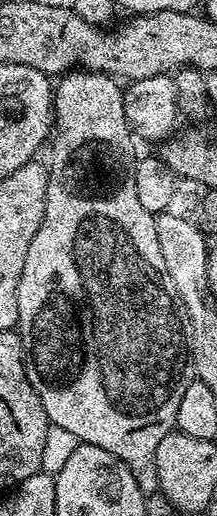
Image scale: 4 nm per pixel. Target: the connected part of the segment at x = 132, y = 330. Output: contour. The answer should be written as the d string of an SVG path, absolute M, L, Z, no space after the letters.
M73 69L59 76L54 87L54 138L50 143L52 163L50 162L46 185L46 209L38 233L34 233L30 249L26 249L26 265L22 269L18 285L18 334L26 352L24 368L28 380L42 401L42 409L46 409L49 424L70 429L70 433L74 433L79 442L98 445L98 449L114 453L114 457L121 459L126 469L134 473L134 481L138 481L145 496L152 497L152 494L160 491L156 464L158 445L162 445L162 437L170 434L176 426L178 404L186 394L186 385L192 383L194 372L186 316L176 295L174 281L170 281L170 273L162 257L162 248L158 245L156 215L147 212L145 206L138 201L133 175L132 143L134 144L134 136L126 121L124 92L121 84L113 76L83 69Z

